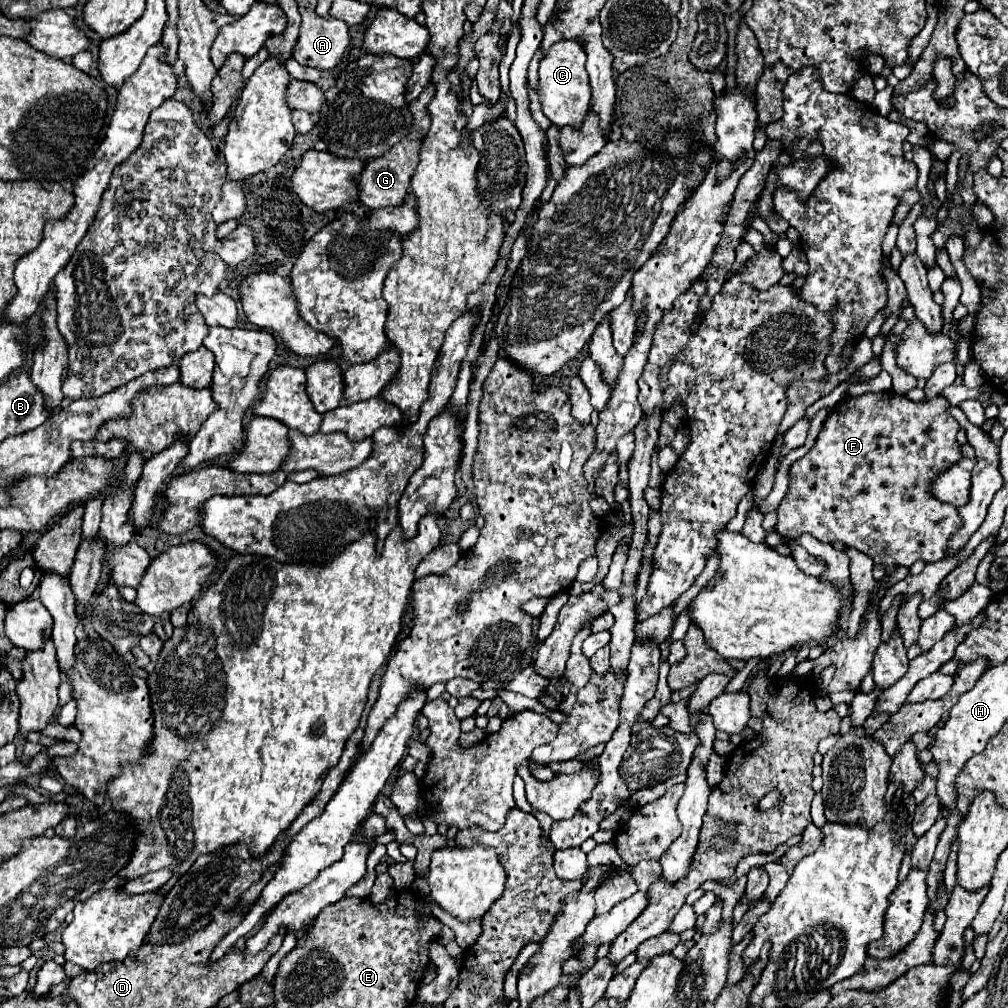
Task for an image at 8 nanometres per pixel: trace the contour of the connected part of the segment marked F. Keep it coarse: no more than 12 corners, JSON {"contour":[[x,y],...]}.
{"contour":[[940,396],[842,398],[776,530],[882,566],[942,560],[958,510]]}

